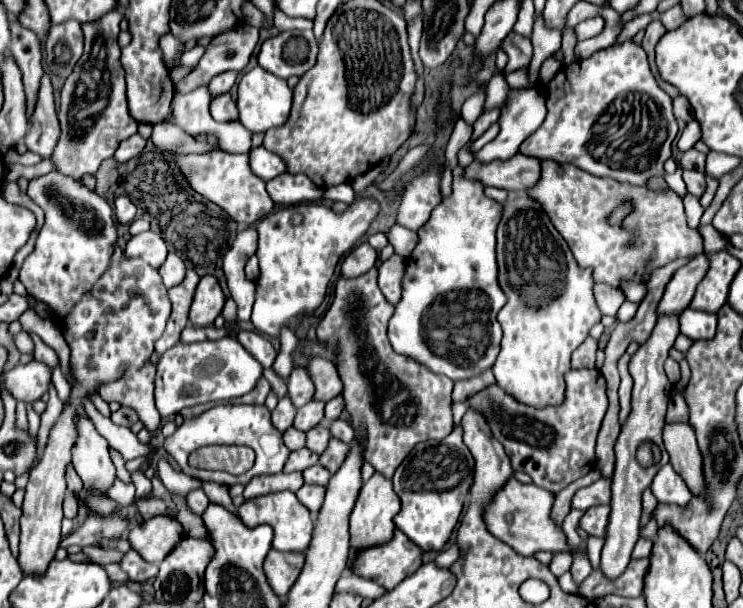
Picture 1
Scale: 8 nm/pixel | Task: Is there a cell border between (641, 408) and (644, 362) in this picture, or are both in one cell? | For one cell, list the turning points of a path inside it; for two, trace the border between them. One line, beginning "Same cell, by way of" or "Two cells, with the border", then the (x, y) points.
Same cell, by way of (644, 396), (652, 373)

